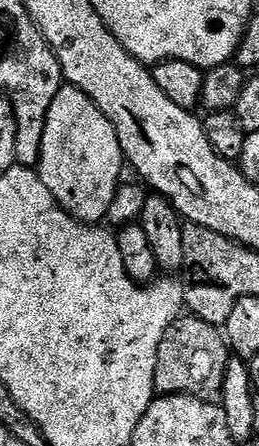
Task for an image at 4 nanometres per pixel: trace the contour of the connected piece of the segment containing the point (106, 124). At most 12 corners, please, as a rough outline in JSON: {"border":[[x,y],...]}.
{"border":[[61,84],[38,172],[72,217],[103,222],[126,169],[114,123]]}

